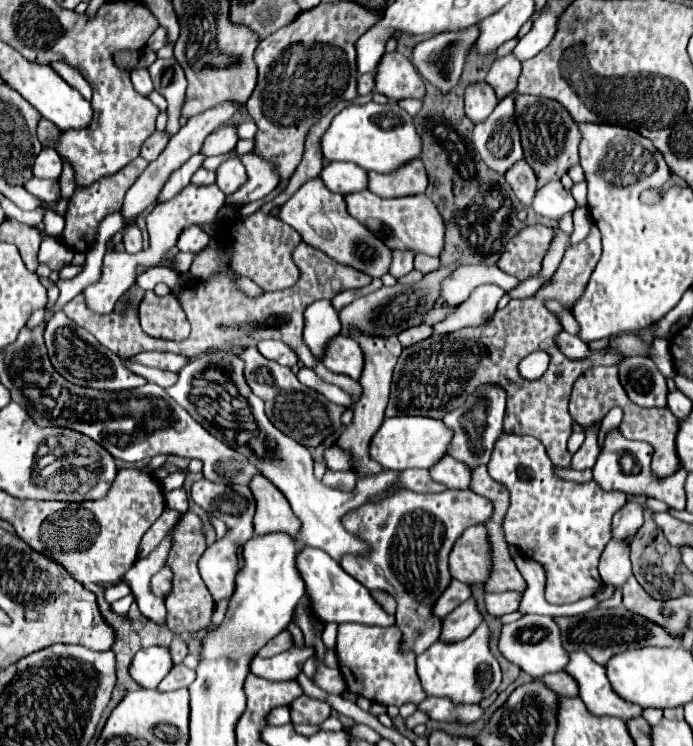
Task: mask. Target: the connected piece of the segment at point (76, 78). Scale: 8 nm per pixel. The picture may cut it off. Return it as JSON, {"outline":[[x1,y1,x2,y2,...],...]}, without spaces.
{"outline":[[54,62,52,64,52,68,72,86,72,88,76,88,86,100,90,100,90,96,92,96,92,90,90,90,90,84,76,72,76,68,72,68,72,66,68,66,66,62]]}

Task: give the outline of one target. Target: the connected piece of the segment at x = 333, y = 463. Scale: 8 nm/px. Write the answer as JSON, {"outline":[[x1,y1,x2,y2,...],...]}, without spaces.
{"outline":[[330,446,326,450,326,466,330,470,350,470,350,458,340,448]]}

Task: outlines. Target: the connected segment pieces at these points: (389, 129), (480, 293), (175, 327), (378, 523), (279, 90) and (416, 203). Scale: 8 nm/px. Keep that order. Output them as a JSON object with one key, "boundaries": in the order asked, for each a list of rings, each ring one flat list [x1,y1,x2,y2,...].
{"boundaries":[[[368,102,364,106,350,104,340,114,334,116,332,124,320,138,322,156,330,162,344,160,374,172,392,172,420,154,420,136,414,128,412,116,402,110,396,102,376,104]],[[480,286,464,300,452,314,448,314,444,320,436,322,432,328,436,334,448,334,456,332,466,326,480,326,490,320,490,316,496,312,496,304,504,290,498,286]],[[146,292,140,302,140,326,142,330,152,338,166,338,166,340,186,340,190,334,190,324,186,320,186,314,176,300,174,294,168,296,156,296,154,292]],[[398,490,396,494,384,498,382,502,366,502,364,506,360,506,358,510,350,512,344,518,344,526,348,528,348,532,364,538,370,544,372,552,362,560,360,558,356,560,356,556,344,556,342,568,368,590,384,590,390,596,394,596,394,600,398,602,396,626,402,632,402,652,412,652,414,656,420,656,438,640,442,620,432,614,432,606,452,580,448,572,448,552,452,550,456,538,468,526,482,524,484,520,490,518,490,514,492,514,490,500,470,490,444,490,440,494,416,494,408,490]],[[336,2,336,4,318,4,312,10,302,12,292,24,280,28,260,42,256,48,256,64,258,64,258,84,252,96,246,102,248,114,254,118,258,132,254,136,254,150,264,160,272,160,276,164,276,172,280,182,286,182,296,166,302,160,304,138,308,128,324,116,330,108,334,108,340,100,354,100,356,92,356,48,354,42,368,30,372,24,380,20,378,10,368,10,354,2]],[[360,190,356,194,344,196,348,212,364,224,372,234,376,234,380,240,384,240,386,246,392,250,414,250,424,252,430,256,440,256,444,246,444,222,438,214,432,200,428,200,426,194,422,196,404,196,404,198,390,198,384,200,370,190]]]}

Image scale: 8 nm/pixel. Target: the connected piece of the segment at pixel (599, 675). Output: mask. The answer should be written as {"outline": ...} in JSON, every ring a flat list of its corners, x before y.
{"outline":[[584,652,568,654,570,660,564,668,570,676,574,676,578,684,578,696,586,704,586,708,596,716,616,716,620,720,628,720,634,716,642,716,642,708,620,700,620,696,610,688,606,678,606,668,596,664]]}

